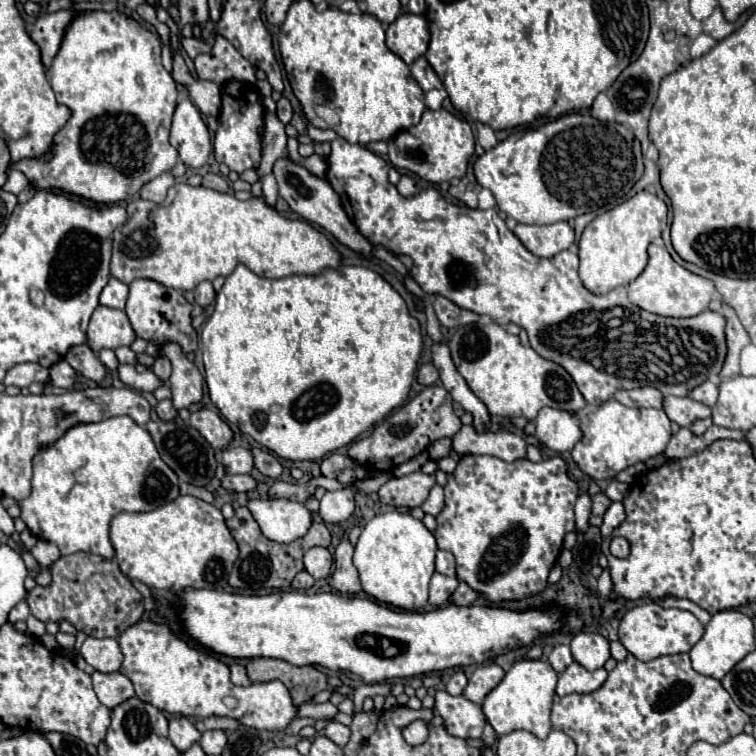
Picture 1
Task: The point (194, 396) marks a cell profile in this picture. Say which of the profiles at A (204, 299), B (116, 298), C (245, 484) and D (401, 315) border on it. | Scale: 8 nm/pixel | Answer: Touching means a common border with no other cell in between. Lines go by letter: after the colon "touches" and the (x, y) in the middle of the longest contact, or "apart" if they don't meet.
A: apart
B: apart
C: apart
D: touches (203, 374)

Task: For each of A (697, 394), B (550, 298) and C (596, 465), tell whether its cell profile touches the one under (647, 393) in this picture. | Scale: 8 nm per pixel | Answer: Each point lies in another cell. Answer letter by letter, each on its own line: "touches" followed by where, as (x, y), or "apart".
A: apart
B: touches (640, 387)
C: touches (635, 406)

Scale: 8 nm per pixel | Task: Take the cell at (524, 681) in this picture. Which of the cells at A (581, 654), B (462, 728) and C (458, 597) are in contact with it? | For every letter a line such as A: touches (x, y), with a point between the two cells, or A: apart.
A: apart
B: touches (483, 712)
C: apart

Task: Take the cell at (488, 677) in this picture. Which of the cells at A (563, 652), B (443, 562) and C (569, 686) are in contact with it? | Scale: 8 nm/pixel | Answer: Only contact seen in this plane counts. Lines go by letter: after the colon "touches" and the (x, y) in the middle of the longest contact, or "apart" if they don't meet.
A: apart
B: apart
C: apart

